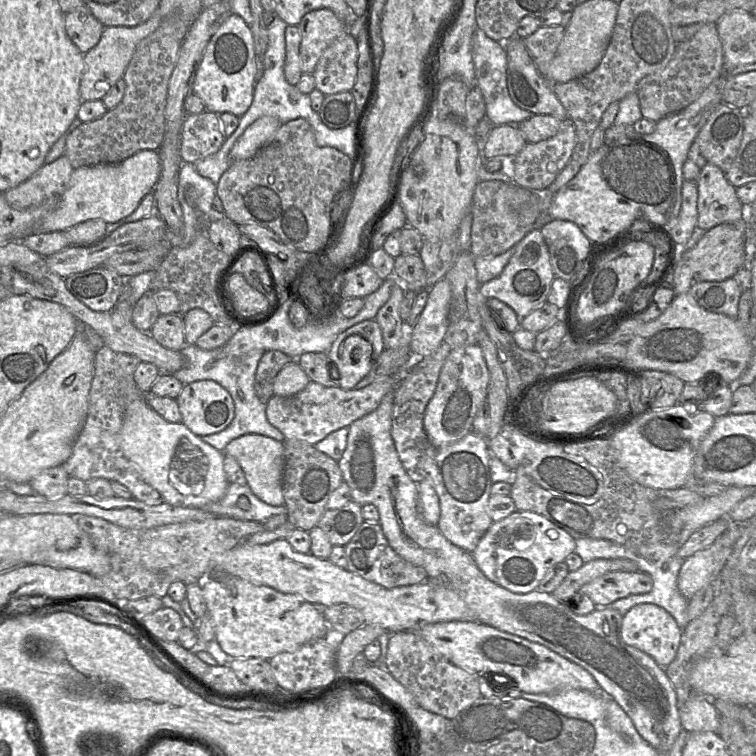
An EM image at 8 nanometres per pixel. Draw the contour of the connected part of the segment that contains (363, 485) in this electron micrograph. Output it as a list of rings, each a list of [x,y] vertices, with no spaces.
[[[394,391],[387,393],[374,411],[349,426],[347,446],[338,465],[344,483],[350,488],[351,501],[361,506],[374,505],[380,514],[383,533],[395,552],[411,564],[425,569],[428,580],[449,581],[450,585],[447,587],[459,593],[466,605],[476,614],[476,622],[541,644],[582,667],[595,679],[603,695],[613,699],[625,711],[639,735],[649,745],[660,753],[668,752],[682,731],[677,692],[667,677],[665,669],[649,655],[622,641],[623,616],[618,611],[606,606],[596,606],[596,609],[587,615],[576,615],[552,594],[538,590],[526,594],[511,592],[490,581],[479,570],[471,553],[449,542],[437,526],[423,519],[418,510],[418,484],[403,468],[391,436],[393,400]]]

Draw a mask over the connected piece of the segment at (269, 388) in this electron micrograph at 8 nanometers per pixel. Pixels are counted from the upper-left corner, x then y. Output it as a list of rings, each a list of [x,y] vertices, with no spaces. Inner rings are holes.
[[[271,350],[261,357],[255,374],[254,389],[257,397],[265,404],[270,400],[273,393],[273,384],[276,376],[282,368],[293,359],[287,354]]]

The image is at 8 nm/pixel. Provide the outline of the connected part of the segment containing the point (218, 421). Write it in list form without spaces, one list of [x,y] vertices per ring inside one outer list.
[[[212,380],[184,385],[176,402],[182,415],[182,423],[196,436],[223,431],[235,416],[231,395]]]

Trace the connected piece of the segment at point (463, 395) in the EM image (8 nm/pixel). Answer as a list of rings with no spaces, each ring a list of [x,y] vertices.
[[[478,344],[451,349],[424,413],[424,430],[433,446],[448,446],[473,430],[473,421],[487,397],[488,383],[489,371]]]

